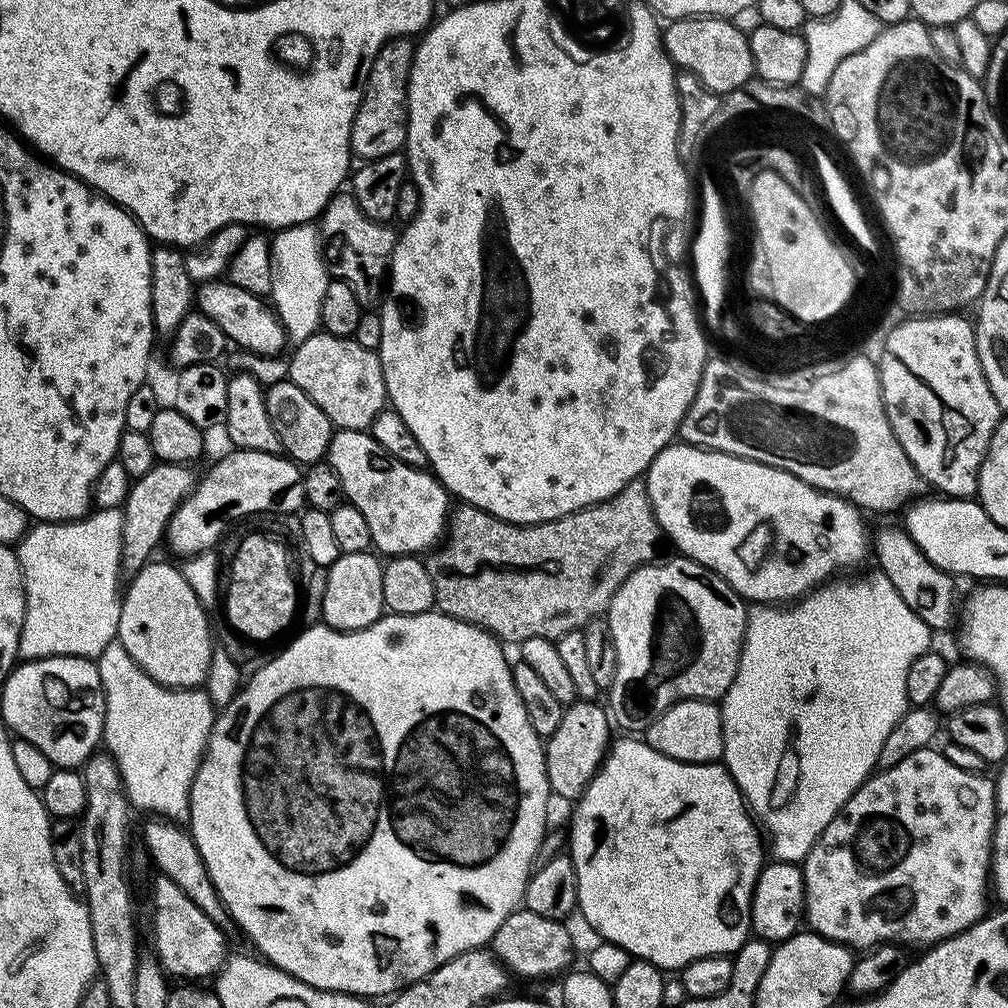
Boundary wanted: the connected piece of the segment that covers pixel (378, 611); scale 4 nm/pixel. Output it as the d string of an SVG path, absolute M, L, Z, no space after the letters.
M371 551L358 554L342 552L328 568L326 598L322 598L323 623L329 628L337 628L339 632L358 632L380 619L385 611L382 598L383 573L384 564L379 555Z

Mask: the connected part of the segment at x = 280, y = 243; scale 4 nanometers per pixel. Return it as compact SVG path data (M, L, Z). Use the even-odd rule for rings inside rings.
M315 223L295 224L279 229L271 237L269 250L272 291L270 304L275 316L293 345L306 342L315 332L321 331L322 298L329 282L328 267L320 253L320 234Z

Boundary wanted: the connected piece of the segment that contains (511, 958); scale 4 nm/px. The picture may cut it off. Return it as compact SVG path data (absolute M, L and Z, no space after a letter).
M521 906L506 918L506 922L502 922L502 926L498 926L490 951L513 977L529 976L532 980L539 976L559 977L573 967L572 936L568 933L568 926L559 920L542 918L542 914L534 914Z

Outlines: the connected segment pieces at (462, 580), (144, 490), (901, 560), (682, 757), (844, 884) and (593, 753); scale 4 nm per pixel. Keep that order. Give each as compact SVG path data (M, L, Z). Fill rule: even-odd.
M643 479L630 481L621 492L602 501L601 504L592 504L588 508L571 512L557 520L547 520L541 524L512 524L509 520L499 520L498 517L491 516L489 512L475 508L473 504L461 503L459 507L457 512L455 509L451 513L446 529L446 539L426 560L430 578L434 582L436 608L446 616L453 616L467 624L476 624L479 628L484 628L501 642L509 640L512 646L518 646L526 638L546 638L556 641L562 634L583 629L585 624L589 624L601 614L607 613L608 603L614 598L614 594L620 589L622 582L626 582L629 574L657 559L656 547L659 546L660 540L662 541L660 524L656 520L652 503L648 497L648 485Z
M157 462L156 465L154 465L154 467L152 467L152 469L150 470L150 474L142 474L142 478L131 481L130 487L128 489L128 497L126 498L126 502L124 503L124 505L122 505L124 521L122 522L122 554L120 555L120 566L125 573L138 573L143 570L145 564L149 563L149 561L153 559L152 551L154 551L155 548L159 546L159 544L162 544L162 541L165 539L170 518L178 510L178 506L181 504L181 502L186 497L188 497L188 495L192 492L192 489L196 487L198 476L197 473L192 473L192 470L193 469L187 464L162 464Z
M903 527L880 528L877 532L875 529L874 560L875 556L880 563L877 564L879 571L890 578L890 582L894 582L894 590L902 594L902 602L906 602L906 606L910 606L910 610L914 610L914 614L918 614L918 618L922 618L928 628L939 630L948 628L951 624L953 627L954 617L958 612L957 581L949 573L934 566L934 562L930 562L930 558L926 558L926 554L918 550L914 538L910 538Z
M680 700L666 710L646 733L648 745L666 758L687 764L715 764L724 754L724 727L720 717L720 704L711 700Z
M929 746L918 750L914 754L910 754L910 758L902 758L902 762L898 762L898 766L890 766L889 768L877 771L875 774L865 780L864 785L853 794L847 802L842 806L840 813L834 818L834 822L830 822L830 826L826 826L824 833L818 838L818 842L810 850L810 854L802 861L802 871L804 873L805 886L805 902L804 913L806 924L811 931L817 932L819 936L824 936L828 940L836 940L840 944L846 944L853 950L871 950L882 944L898 944L901 946L909 946L908 944L924 944L923 946L931 946L938 944L942 940L949 940L952 936L956 936L960 932L965 932L970 926L974 926L980 920L984 919L988 908L988 896L990 900L990 873L992 871L992 835L994 834L994 826L996 825L996 785L991 779L983 780L985 777L978 772L967 772L961 770L958 766L954 766L954 762L950 762L943 751L937 750L935 747Z
M577 702L567 705L562 714L558 730L546 740L544 765L548 775L548 787L564 800L575 801L584 792L584 787L594 777L608 754L614 732L610 727L610 716L596 702Z

